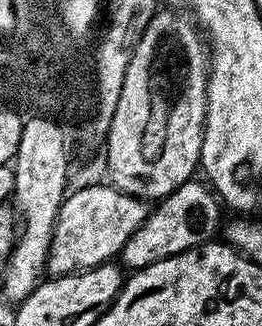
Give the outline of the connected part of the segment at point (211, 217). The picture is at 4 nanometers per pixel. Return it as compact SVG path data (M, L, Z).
M193 179L179 185L171 195L163 198L149 212L142 227L138 227L134 235L130 235L130 239L118 255L125 270L145 269L150 267L150 263L185 253L186 250L205 244L217 236L222 225L221 202L207 184L199 185L198 181Z

